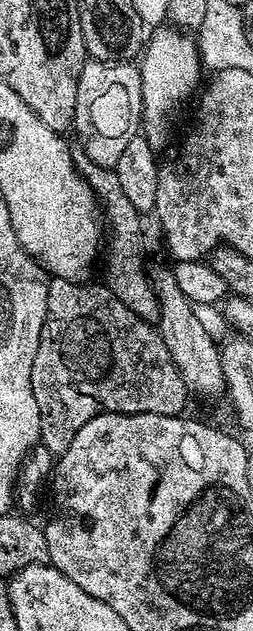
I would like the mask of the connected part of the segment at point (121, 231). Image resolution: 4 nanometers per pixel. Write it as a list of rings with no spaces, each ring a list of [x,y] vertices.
[[[82,158],[79,163],[79,170],[83,178],[89,183],[90,189],[97,196],[100,206],[103,208],[108,226],[109,223],[113,232],[108,232],[103,243],[103,263],[105,259],[104,286],[109,292],[118,295],[139,318],[150,321],[157,321],[161,317],[161,302],[157,300],[157,289],[153,286],[147,271],[141,268],[141,219],[142,216],[127,201],[123,189],[119,185],[119,177],[116,170],[111,167],[100,167],[87,158]]]

